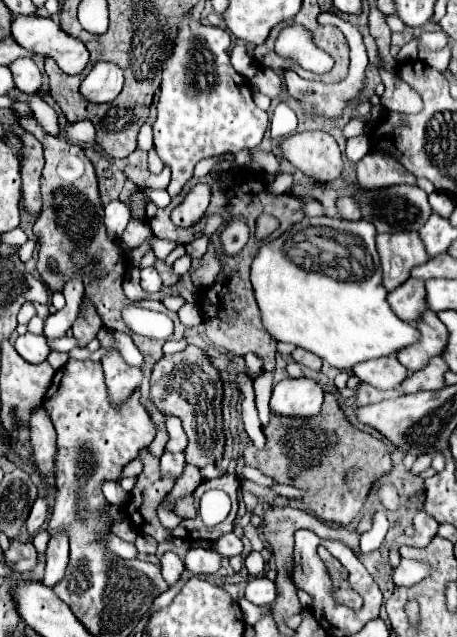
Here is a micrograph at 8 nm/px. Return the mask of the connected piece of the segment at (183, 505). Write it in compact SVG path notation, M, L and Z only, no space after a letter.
M186 495L182 499L178 499L176 503L176 515L182 519L194 519L196 517L196 507L194 507L194 495Z

